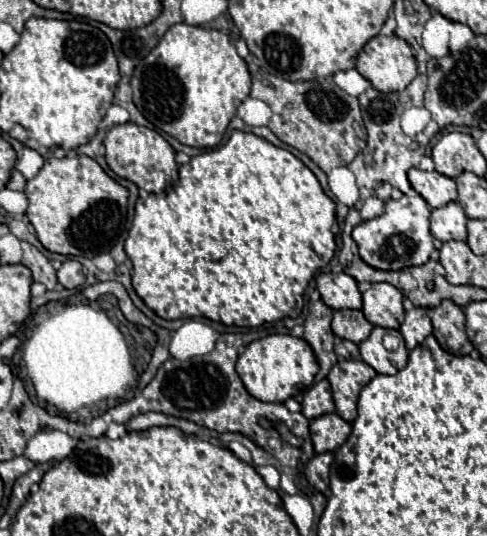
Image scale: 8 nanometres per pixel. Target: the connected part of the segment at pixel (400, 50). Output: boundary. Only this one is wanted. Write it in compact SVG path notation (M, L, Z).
M379 34L379 36L371 38L363 46L363 50L359 52L355 68L379 92L401 92L411 84L411 80L417 74L417 64L415 64L415 58L413 58L413 52L411 52L409 44L395 34L393 36L381 36Z

